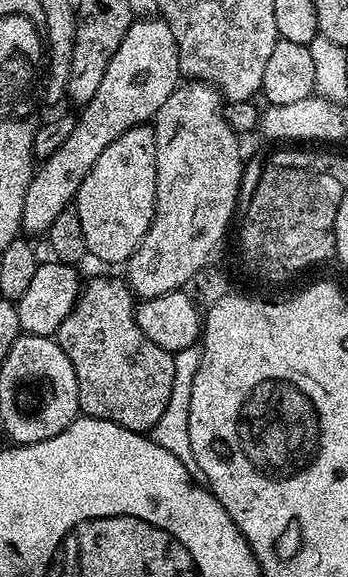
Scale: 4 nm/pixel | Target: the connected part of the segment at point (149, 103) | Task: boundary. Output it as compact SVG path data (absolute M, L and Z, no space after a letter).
M137 19L129 26L127 35L123 35L123 43L119 43L119 51L111 55L111 63L107 63L107 71L103 71L103 79L95 95L91 95L86 105L80 106L75 131L71 131L71 136L59 151L55 151L55 155L44 158L36 166L23 199L21 227L26 234L48 234L59 211L74 204L83 179L87 179L87 171L95 167L95 159L103 155L103 150L111 147L123 131L152 122L159 107L177 89L182 75L175 35L171 35L171 27L165 21L149 20L153 19Z

